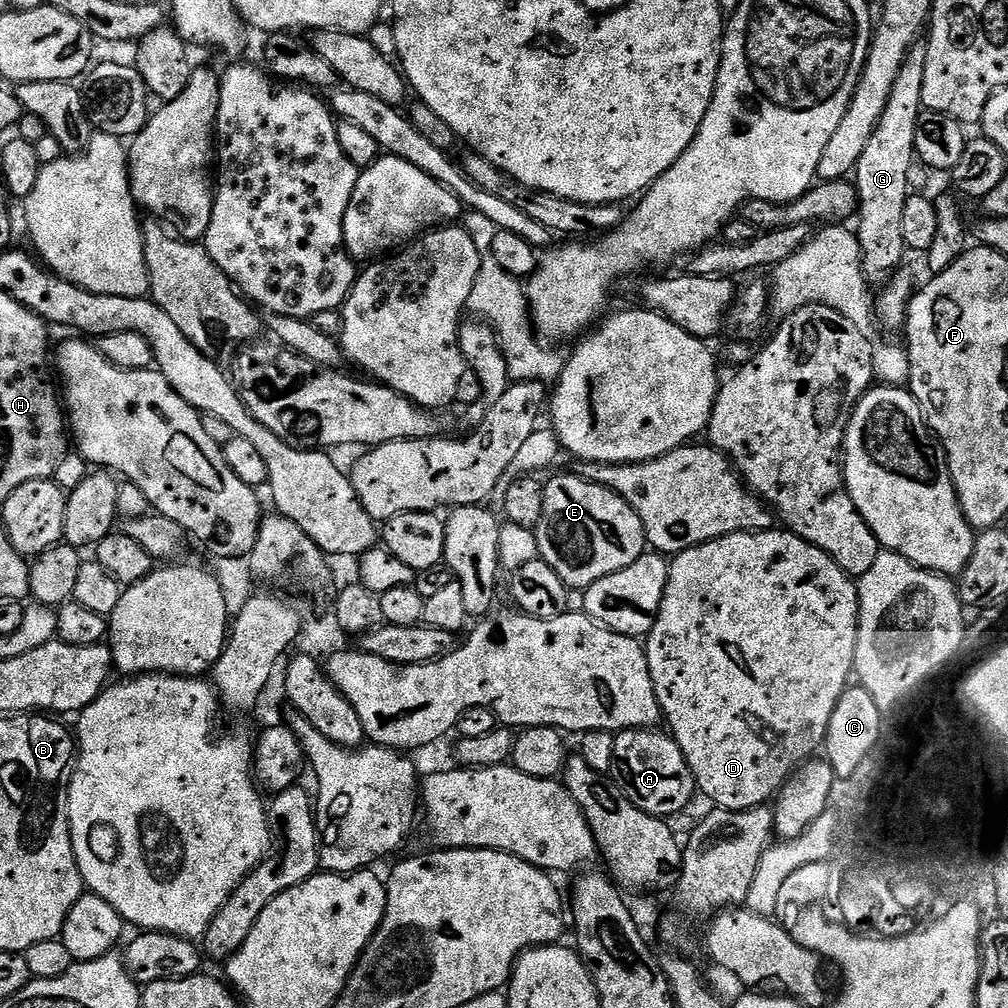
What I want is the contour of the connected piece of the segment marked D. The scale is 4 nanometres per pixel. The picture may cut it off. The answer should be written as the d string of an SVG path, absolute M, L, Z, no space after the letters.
M757 530L755 532L735 532L729 536L723 536L717 540L711 540L705 544L694 546L685 552L675 553L671 557L668 566L668 577L666 578L666 592L662 598L662 604L656 615L656 621L646 637L646 647L644 653L648 659L650 666L650 678L654 682L654 694L658 698L658 706L662 713L663 723L666 725L667 731L678 742L678 746L682 750L682 754L686 758L686 762L692 771L692 777L696 779L696 786L699 795L705 796L711 803L718 808L725 808L731 812L741 812L742 810L750 810L751 808L759 808L767 805L783 788L788 781L788 777L805 763L809 758L817 755L818 749L823 745L824 736L828 733L830 726L830 714L834 714L834 706L838 706L838 698L842 698L844 689L849 687L850 681L854 676L856 666L856 643L858 642L858 622L860 621L860 593L858 584L853 577L847 572L843 572L838 566L838 562L834 562L834 558L830 554L823 552L818 546L814 546L810 542L806 542L800 536L795 536L793 532L787 530Z

